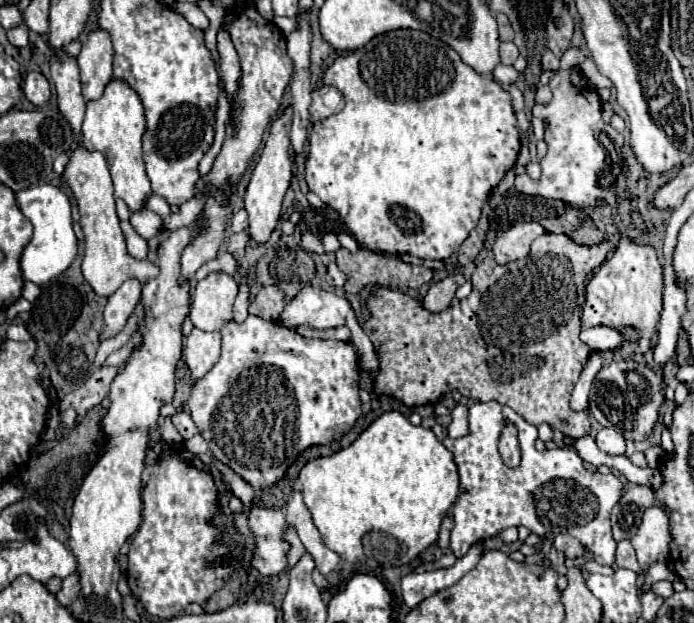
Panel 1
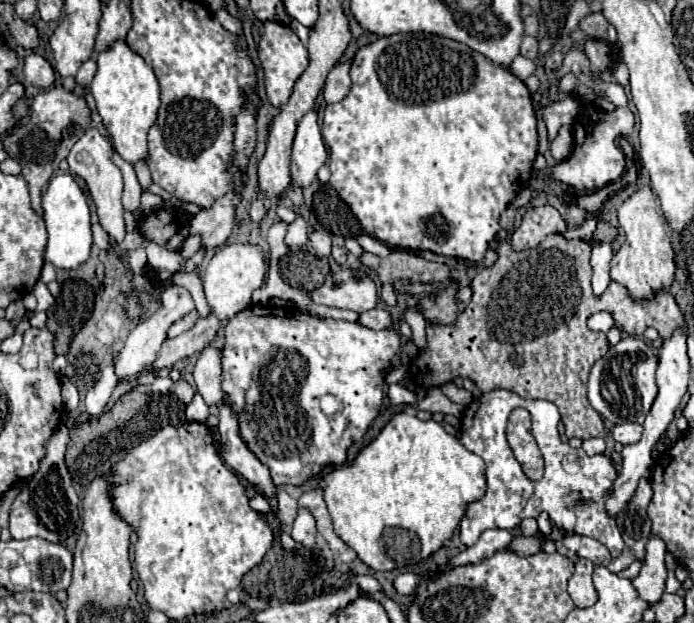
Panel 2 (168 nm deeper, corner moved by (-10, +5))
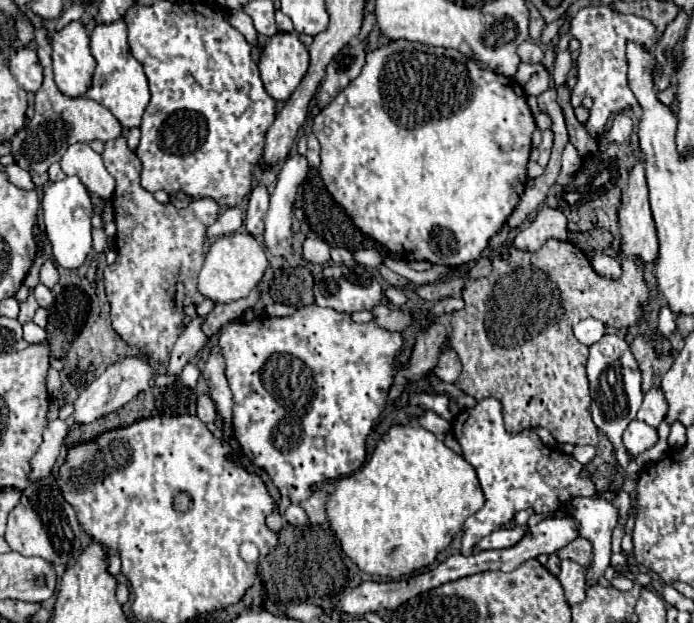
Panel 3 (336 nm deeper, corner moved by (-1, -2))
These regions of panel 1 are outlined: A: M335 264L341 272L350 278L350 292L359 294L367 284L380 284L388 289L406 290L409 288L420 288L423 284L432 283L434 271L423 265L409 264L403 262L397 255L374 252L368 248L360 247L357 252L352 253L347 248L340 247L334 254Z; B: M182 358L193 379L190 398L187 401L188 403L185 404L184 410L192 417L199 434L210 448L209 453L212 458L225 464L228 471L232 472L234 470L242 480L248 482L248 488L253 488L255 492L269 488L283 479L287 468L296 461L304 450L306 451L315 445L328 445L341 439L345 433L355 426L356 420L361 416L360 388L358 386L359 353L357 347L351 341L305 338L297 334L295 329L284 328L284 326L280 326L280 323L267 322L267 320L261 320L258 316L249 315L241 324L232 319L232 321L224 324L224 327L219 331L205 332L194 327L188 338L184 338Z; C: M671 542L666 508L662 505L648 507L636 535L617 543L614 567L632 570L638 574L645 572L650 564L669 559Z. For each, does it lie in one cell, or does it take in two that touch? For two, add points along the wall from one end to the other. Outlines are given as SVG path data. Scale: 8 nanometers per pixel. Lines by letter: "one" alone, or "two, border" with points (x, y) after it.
A: one
B: two, border (219, 331), (219, 357), (208, 371), (193, 381)
C: two, border (631, 539), (630, 543), (635, 552), (640, 571)

